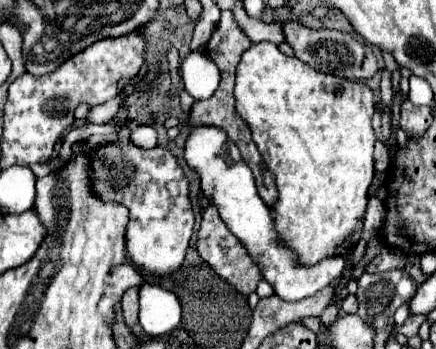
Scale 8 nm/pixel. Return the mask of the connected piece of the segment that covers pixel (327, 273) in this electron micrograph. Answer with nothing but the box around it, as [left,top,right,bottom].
[184,125,346,301]

